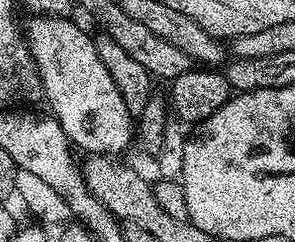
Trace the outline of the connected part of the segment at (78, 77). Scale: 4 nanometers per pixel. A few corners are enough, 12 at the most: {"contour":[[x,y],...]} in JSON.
{"contour":[[31,16],[27,47],[72,147],[119,156],[133,116],[71,18]]}

